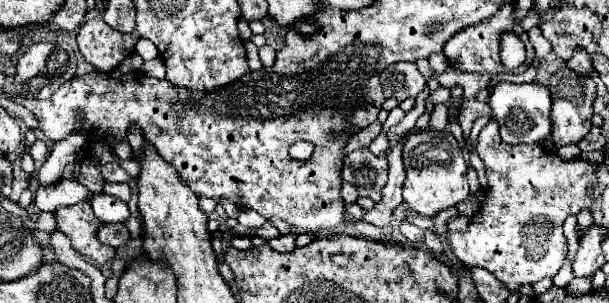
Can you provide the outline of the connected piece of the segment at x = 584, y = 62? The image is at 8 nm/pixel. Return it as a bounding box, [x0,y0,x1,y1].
[567,48,593,74]

